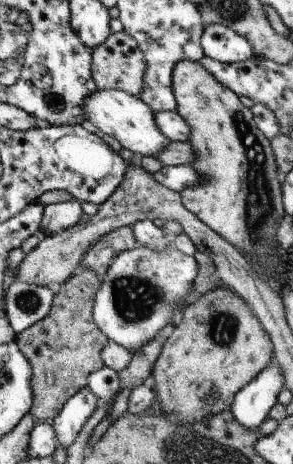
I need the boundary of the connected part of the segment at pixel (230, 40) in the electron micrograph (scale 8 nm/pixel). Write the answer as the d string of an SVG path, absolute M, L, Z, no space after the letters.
M219 23L204 26L200 47L205 56L223 64L249 60L255 56L246 38Z

